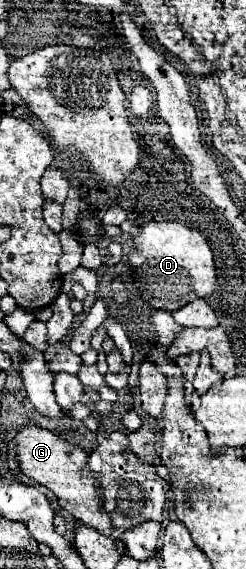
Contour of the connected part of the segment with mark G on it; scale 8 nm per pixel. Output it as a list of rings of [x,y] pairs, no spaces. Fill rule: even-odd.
[[[38,426],[22,428],[16,436],[16,444],[20,468],[28,478],[36,480],[40,486],[50,488],[56,494],[58,504],[76,520],[82,520],[86,526],[94,526],[104,536],[112,536],[114,528],[110,524],[110,516],[102,508],[102,490],[88,468],[88,454],[82,448],[62,442],[56,432]]]

